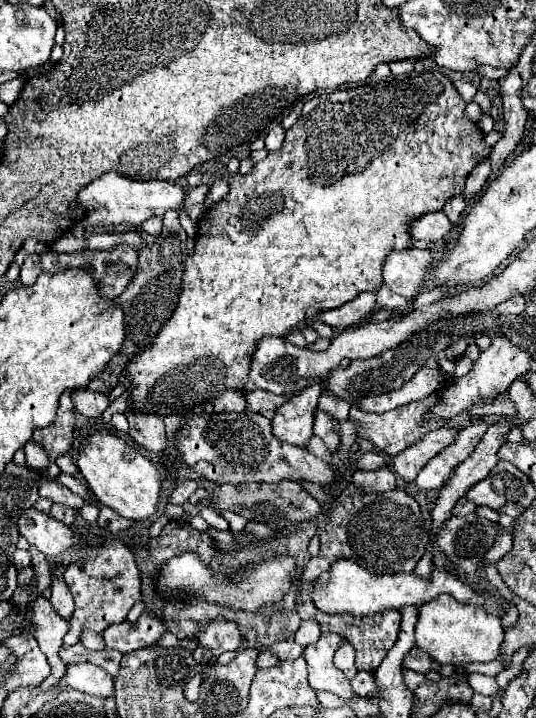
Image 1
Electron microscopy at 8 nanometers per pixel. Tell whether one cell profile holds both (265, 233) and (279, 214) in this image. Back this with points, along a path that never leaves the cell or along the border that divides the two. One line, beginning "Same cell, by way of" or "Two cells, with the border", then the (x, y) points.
Same cell, by way of (275, 225)

